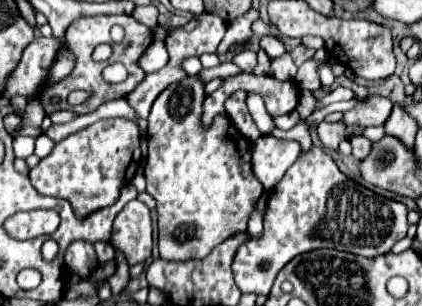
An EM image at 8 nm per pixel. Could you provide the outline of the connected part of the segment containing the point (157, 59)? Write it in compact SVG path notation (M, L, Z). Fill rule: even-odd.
M154 39L152 45L146 49L146 55L142 55L140 67L142 67L146 73L154 73L154 71L162 69L166 63L168 63L168 51L166 51L164 41Z

